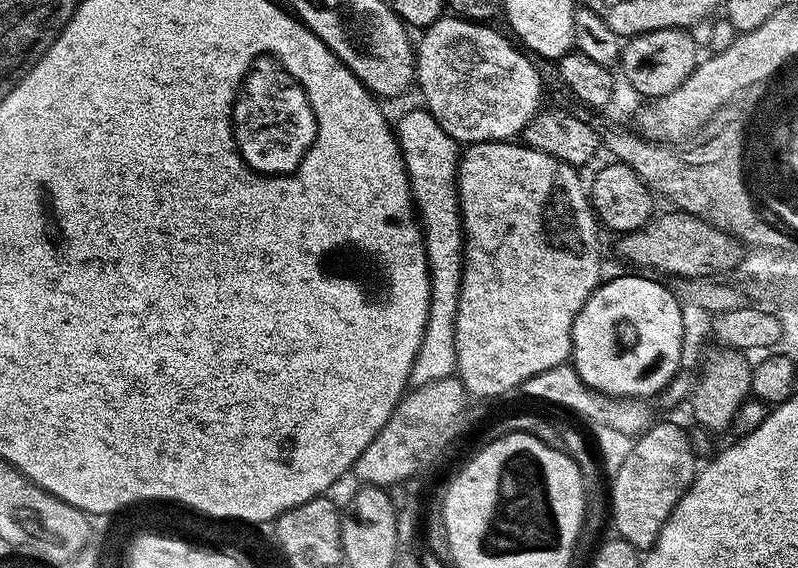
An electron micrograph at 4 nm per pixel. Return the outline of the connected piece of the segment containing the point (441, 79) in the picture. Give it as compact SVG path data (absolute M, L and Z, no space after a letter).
M445 14L438 22L419 33L420 40L418 36L418 43L414 48L415 83L418 88L420 84L420 92L425 100L423 103L442 130L460 146L481 144L484 140L511 141L523 133L525 126L535 118L542 107L540 95L543 94L544 88L540 85L539 70L531 64L533 61L507 35L504 37L502 33L488 27L492 26L484 22L466 20L455 14Z

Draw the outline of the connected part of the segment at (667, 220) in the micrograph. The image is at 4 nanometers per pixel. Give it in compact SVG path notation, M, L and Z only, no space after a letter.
M670 210L668 214L655 215L641 228L631 229L621 233L617 238L616 252L626 262L642 266L644 270L658 270L672 276L680 276L682 280L704 280L714 278L716 274L724 274L736 270L745 257L745 247L739 240L727 232L719 231L717 227L696 216L689 216L679 210Z

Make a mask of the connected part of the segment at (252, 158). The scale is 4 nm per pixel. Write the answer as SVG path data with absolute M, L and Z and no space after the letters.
M269 55L260 56L255 61L241 84L232 110L233 136L240 156L248 167L260 175L291 175L309 152L316 140L317 122L313 108L309 104L307 89L301 87L277 59Z

